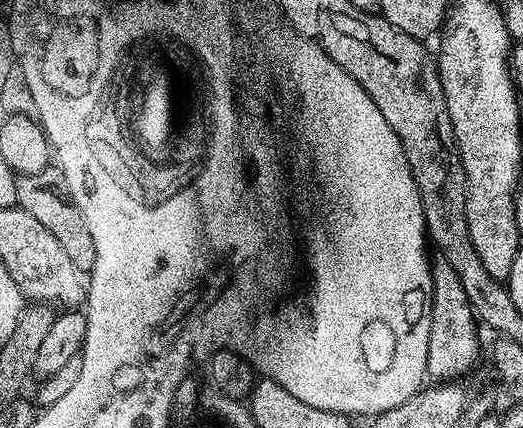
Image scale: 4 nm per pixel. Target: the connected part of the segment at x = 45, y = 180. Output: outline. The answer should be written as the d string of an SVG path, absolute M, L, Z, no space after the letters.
M49 164L38 176L19 176L16 180L16 205L22 207L34 220L39 220L58 240L58 245L66 251L66 256L82 272L90 272L94 268L96 253L94 240L90 236L90 228L86 228L86 220L82 220L82 212L68 197L64 173Z

